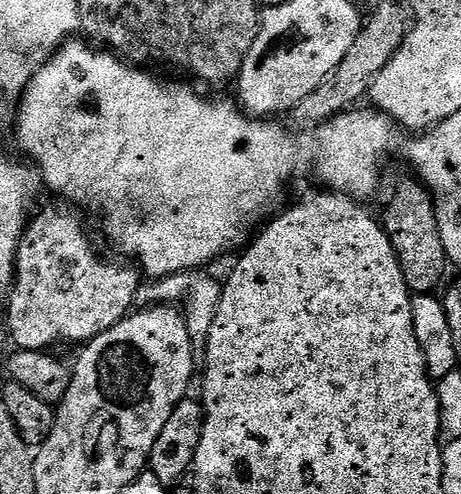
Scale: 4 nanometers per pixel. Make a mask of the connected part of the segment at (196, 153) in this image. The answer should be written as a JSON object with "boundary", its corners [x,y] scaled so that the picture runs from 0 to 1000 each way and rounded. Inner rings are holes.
{"boundary":[[[150,79],[72,152],[67,168],[54,180],[50,198],[39,213],[43,245],[35,253],[35,277],[43,283],[46,298],[69,316],[67,332],[82,344],[93,372],[98,366],[130,397],[124,401],[137,403],[167,425],[193,423],[204,437],[217,439],[217,455],[226,462],[236,492],[269,510],[273,518],[295,520],[293,534],[315,555],[321,551],[319,559],[330,565],[364,561],[408,547],[440,547],[451,540],[443,536],[456,534],[466,520],[499,510],[510,496],[536,498],[551,466],[566,453],[564,437],[570,435],[573,421],[588,407],[599,407],[614,395],[616,381],[631,370],[633,358],[659,358],[670,350],[672,356],[688,358],[703,372],[696,377],[705,385],[722,391],[748,391],[751,397],[766,403],[792,403],[790,399],[803,397],[824,374],[824,348],[833,342],[833,324],[857,302],[868,302],[876,294],[879,263],[863,257],[850,239],[822,225],[735,229],[720,243],[701,245],[696,253],[659,257],[642,265],[651,269],[631,269],[620,255],[597,253],[601,249],[597,243],[557,241],[531,229],[510,202],[503,202],[505,206],[458,204],[456,198],[423,188],[412,174],[397,172],[390,164],[347,166],[343,158],[328,156],[321,148],[328,146],[254,115],[241,103],[202,95],[189,81]]]}

